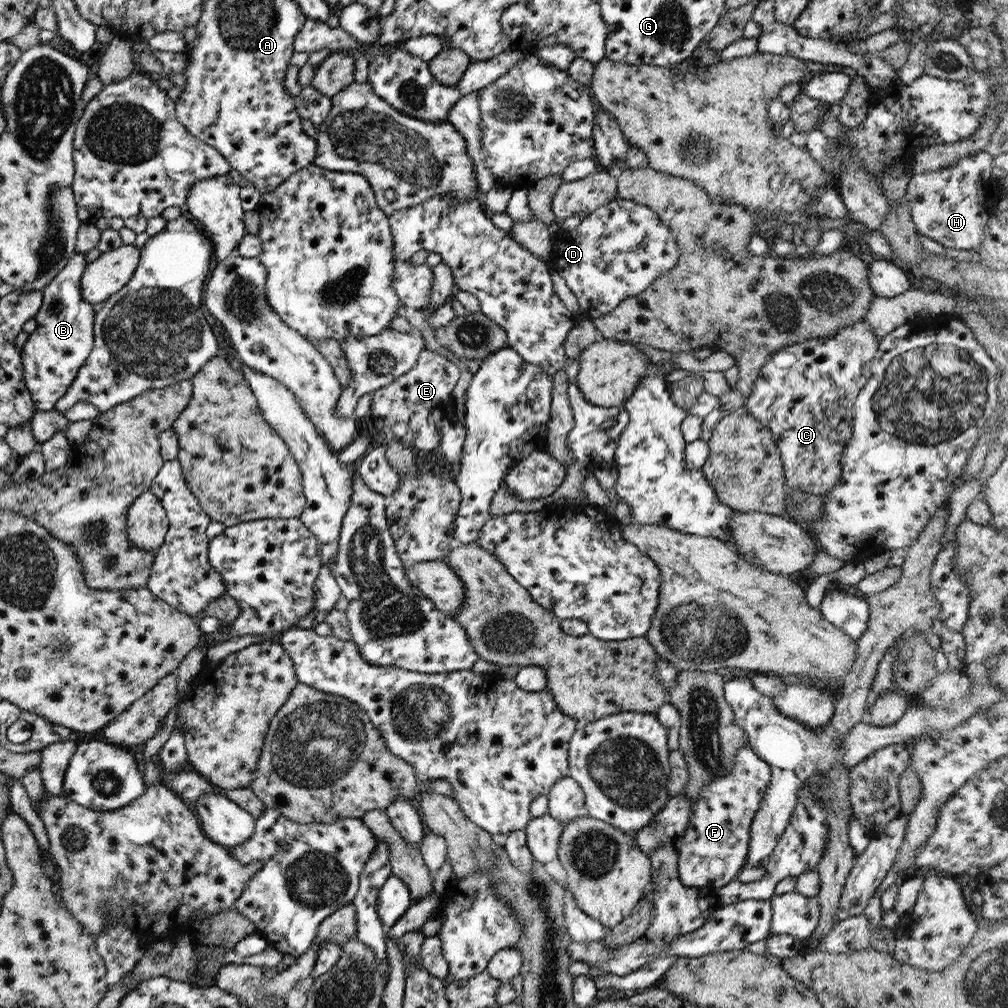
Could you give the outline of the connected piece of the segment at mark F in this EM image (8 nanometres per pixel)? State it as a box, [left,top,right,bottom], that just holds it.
[675,746,770,891]

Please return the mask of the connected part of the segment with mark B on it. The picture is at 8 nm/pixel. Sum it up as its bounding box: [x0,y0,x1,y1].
[21,253,94,411]

